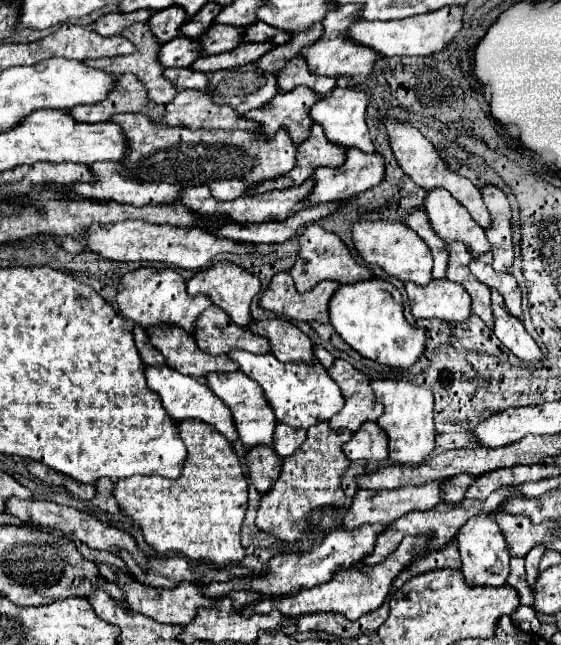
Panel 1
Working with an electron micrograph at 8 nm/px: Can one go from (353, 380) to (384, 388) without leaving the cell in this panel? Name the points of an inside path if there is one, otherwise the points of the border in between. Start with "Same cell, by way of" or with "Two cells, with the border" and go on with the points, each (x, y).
Two cells, with the border (371, 381), (370, 387), (372, 387), (373, 392), (376, 394), (377, 400), (384, 406), (384, 413), (382, 413), (380, 417), (378, 417), (377, 421)

